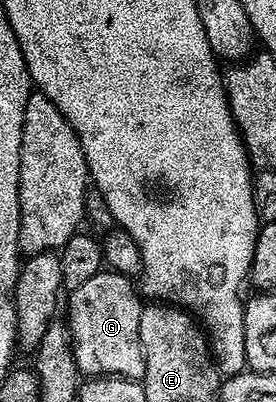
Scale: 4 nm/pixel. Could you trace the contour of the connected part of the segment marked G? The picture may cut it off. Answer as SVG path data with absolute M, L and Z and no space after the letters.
M103 269L80 289L69 292L70 308L64 319L70 329L76 365L83 376L141 380L144 353L140 345L140 313L144 303L135 284L133 287L130 283L131 276Z

